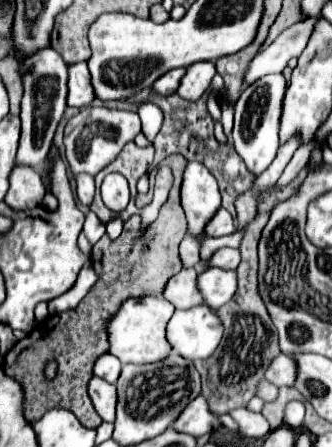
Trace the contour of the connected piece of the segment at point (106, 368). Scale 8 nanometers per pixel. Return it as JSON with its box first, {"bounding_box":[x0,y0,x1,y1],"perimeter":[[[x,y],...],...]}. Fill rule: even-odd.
{"bounding_box":[93,353,121,383],"perimeter":[[[111,353],[97,357],[97,361],[93,365],[93,375],[105,379],[107,383],[115,383],[119,373],[121,373],[121,363],[117,357],[111,357]]]}

